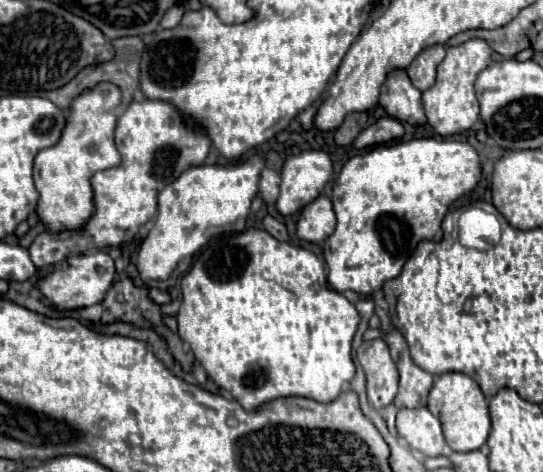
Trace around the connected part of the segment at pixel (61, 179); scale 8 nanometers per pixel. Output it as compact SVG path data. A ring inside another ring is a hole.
M100 83L90 91L84 91L72 101L72 115L68 117L66 129L62 131L60 141L54 147L42 149L36 159L34 159L34 183L40 193L38 199L38 219L46 225L50 233L60 233L60 231L78 231L82 229L88 219L94 215L94 191L90 185L90 179L96 171L102 169L112 169L120 165L120 153L114 145L114 129L116 129L116 115L114 109L120 105L120 89L112 83Z

